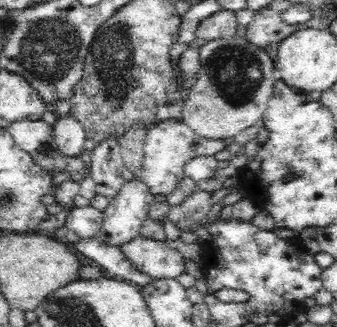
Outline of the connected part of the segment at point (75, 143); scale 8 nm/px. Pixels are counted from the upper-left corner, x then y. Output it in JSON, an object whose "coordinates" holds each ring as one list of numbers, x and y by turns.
{"coordinates":[[71,115,58,117,54,125,56,147,63,156,80,156,88,140,84,127]]}

